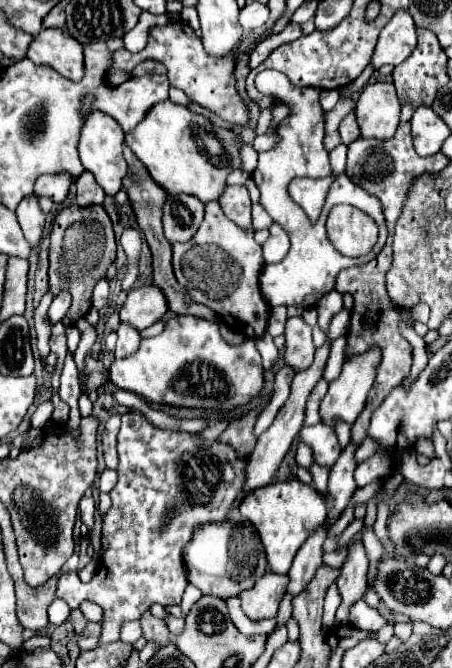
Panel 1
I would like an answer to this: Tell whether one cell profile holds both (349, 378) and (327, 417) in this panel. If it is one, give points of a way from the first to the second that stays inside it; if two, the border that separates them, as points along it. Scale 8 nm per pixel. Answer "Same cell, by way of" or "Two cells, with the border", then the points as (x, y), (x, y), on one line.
Same cell, by way of (342, 398)

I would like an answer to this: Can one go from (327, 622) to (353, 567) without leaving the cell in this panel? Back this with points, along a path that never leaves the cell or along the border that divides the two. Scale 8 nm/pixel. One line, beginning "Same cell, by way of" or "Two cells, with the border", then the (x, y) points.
Two cells, with the border (335, 583), (337, 583), (337, 587), (339, 588), (342, 597), (341, 604), (339, 605), (338, 611), (335, 615), (335, 625)

